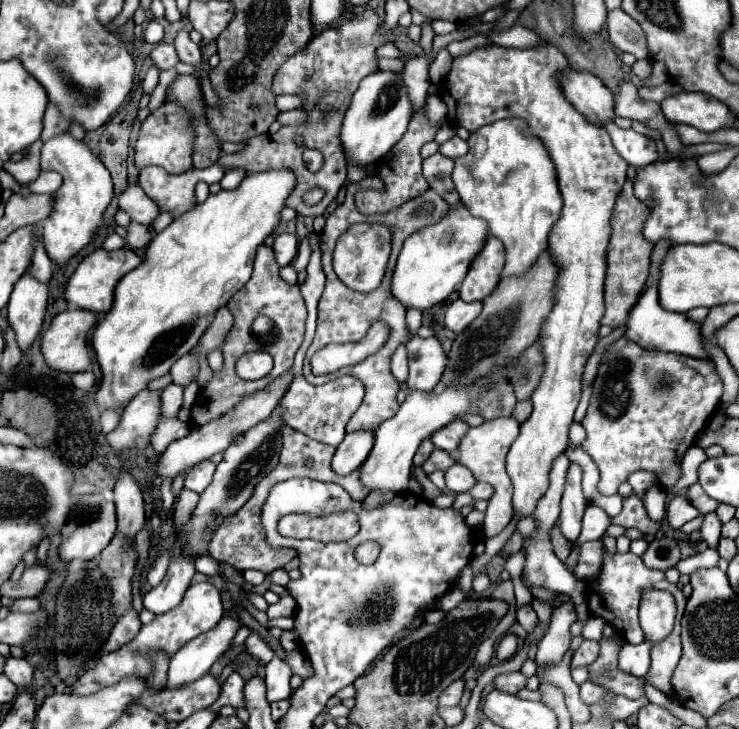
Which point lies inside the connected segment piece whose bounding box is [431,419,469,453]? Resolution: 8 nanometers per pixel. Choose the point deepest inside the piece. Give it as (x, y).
(447, 438)

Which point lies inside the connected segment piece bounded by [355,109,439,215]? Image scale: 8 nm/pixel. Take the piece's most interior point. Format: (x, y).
(401, 170)

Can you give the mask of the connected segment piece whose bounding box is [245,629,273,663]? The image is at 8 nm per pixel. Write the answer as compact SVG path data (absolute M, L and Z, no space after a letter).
M251 629L251 635L247 637L245 647L247 647L247 651L249 651L253 657L257 657L257 659L263 661L263 663L269 663L269 661L273 659L271 647L261 639L261 635L259 635L255 629Z

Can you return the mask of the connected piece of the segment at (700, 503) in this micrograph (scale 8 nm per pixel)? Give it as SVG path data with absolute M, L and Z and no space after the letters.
M697 483L689 487L687 497L689 497L689 501L701 511L701 515L707 515L707 513L711 513L711 511L715 511L715 509L719 507L719 503L717 503L715 499L711 499L709 495L705 495L703 489L701 489Z

